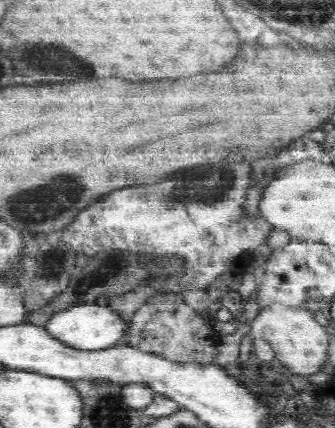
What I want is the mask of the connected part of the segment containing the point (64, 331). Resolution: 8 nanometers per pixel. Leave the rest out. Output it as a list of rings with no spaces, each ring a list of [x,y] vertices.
[[[81,303],[60,308],[51,315],[51,319],[43,325],[43,330],[51,338],[57,339],[69,347],[82,350],[99,350],[117,345],[127,333],[129,323],[121,317],[108,303]]]

